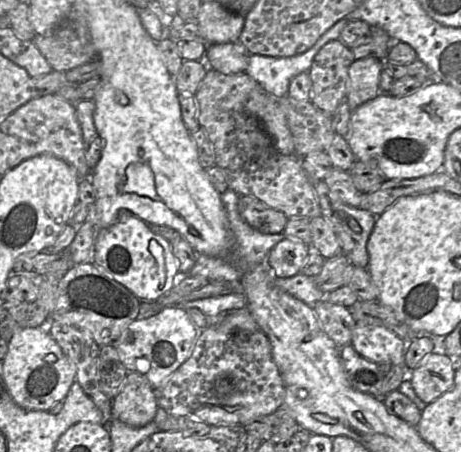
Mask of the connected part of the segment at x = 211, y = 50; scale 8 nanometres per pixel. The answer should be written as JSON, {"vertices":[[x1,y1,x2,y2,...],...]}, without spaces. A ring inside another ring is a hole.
{"vertices":[[240,42,208,44,204,60,209,68,223,74,245,72,249,62,249,52]]}

